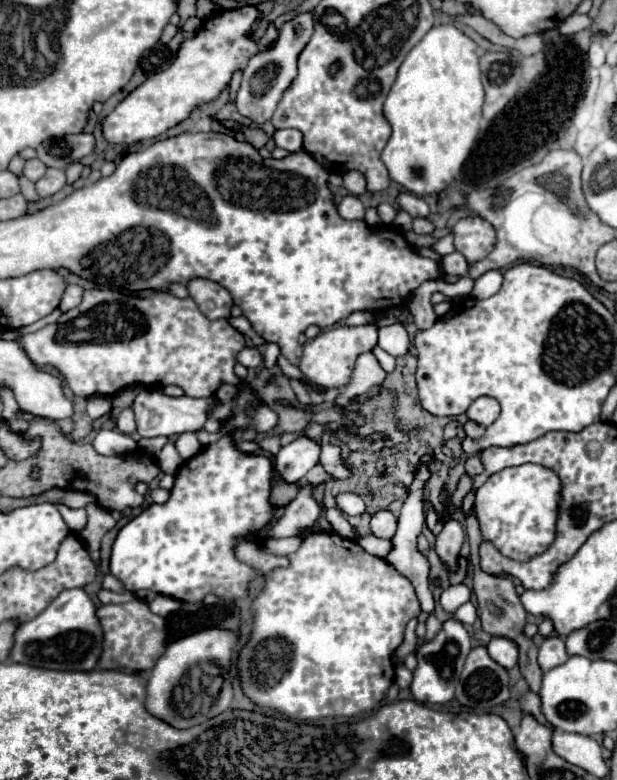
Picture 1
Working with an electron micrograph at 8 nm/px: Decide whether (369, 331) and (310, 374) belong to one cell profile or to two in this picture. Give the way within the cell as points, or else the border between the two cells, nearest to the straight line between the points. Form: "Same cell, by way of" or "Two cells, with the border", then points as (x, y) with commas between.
Same cell, by way of (352, 335), (343, 351)

